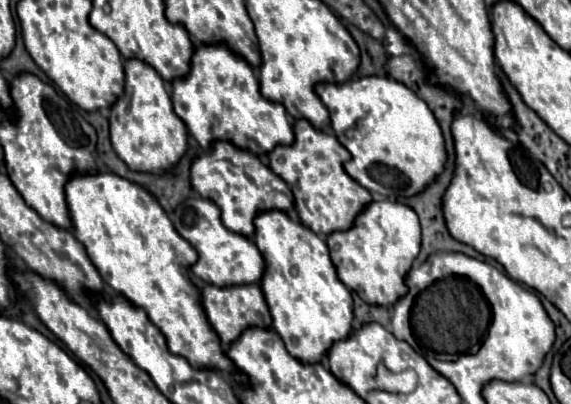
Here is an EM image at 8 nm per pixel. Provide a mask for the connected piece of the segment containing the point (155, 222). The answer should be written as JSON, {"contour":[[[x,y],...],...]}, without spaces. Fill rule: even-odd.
{"contour":[[[111,171],[73,173],[65,185],[65,195],[69,205],[69,217],[73,221],[73,233],[77,241],[85,247],[91,263],[97,267],[99,275],[113,291],[125,295],[131,303],[135,303],[135,307],[145,309],[149,319],[165,335],[169,351],[185,357],[193,367],[223,369],[229,371],[237,381],[245,381],[243,375],[237,375],[237,371],[233,371],[233,363],[225,359],[225,351],[203,313],[199,289],[189,277],[189,267],[197,261],[197,251],[191,247],[189,241],[177,235],[159,201],[143,185],[123,179]]]}

